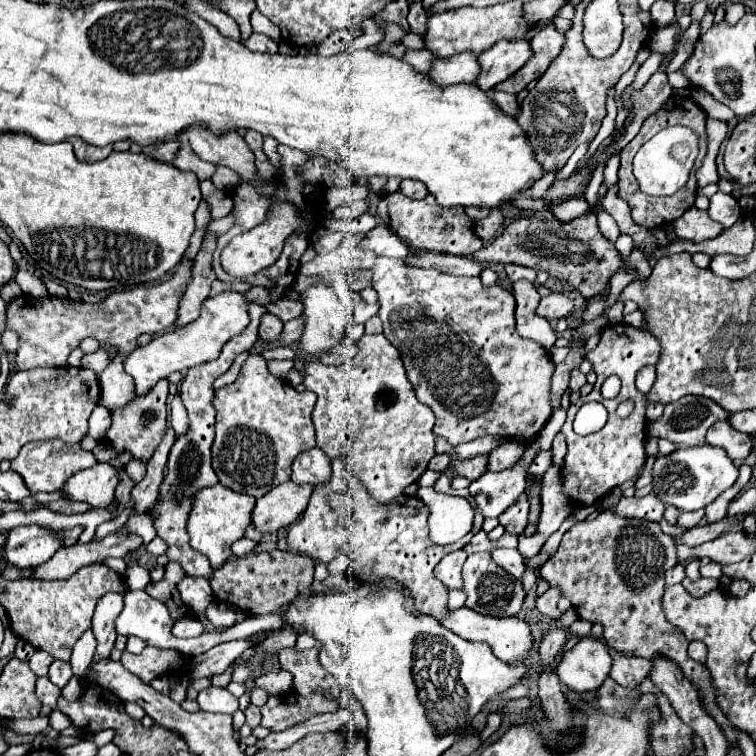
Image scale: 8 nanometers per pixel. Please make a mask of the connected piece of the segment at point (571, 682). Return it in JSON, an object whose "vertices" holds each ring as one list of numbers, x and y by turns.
{"vertices":[[582,637,572,649,562,655,556,667,560,681,576,691,586,693,598,689,610,673,612,657,604,641,594,637]]}

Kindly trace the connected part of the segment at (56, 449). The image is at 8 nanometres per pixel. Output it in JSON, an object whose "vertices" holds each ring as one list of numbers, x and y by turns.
{"vertices":[[32,441,32,443,24,445,20,449,20,455,12,461,12,469,22,475,26,487,32,493,60,491,60,485,64,485,64,481,68,481,68,477,72,477,72,473,88,469,92,465,96,465,92,451,86,451,80,445,64,445,62,441,40,441,40,443]]}

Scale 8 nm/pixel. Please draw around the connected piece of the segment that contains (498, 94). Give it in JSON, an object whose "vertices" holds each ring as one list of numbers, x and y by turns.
{"vertices":[[490,91,488,93,492,97,492,101,496,101,496,105,508,113,508,115,516,115,520,105,518,105,518,95,512,95,512,93,502,93,502,91]]}

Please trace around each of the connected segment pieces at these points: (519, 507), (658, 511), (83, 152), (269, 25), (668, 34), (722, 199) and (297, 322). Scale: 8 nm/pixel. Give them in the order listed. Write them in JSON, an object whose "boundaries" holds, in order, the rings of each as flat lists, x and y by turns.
{"boundaries":[[[522,495,516,505,512,505,510,509,506,509,498,517,498,521,500,521,500,525,506,527,508,533,520,535,528,524,528,501,526,501,526,495]],[[648,493,644,497,622,497,620,503,614,507,614,511,620,515,650,519,650,521,662,521,664,509,666,505,654,493]],[[70,137,68,139,72,145,74,145,74,153,80,161,88,161,88,163,94,163,94,161,100,161,100,159,106,159,114,147,112,145,106,145,106,147,96,147,96,145,88,145,84,143,80,137]],[[257,9,252,12,250,22,253,32,264,34,272,38,277,43,281,41,280,29,276,27,276,25,274,25,267,17,262,15]],[[677,24,657,28,654,35,649,39,648,45,650,49,658,51,658,53,672,51,674,49,674,39,678,31]],[[718,191,716,195,710,197,708,215,710,215,714,221,718,221,722,227,728,229,728,227,732,227,732,225,740,219,742,211,740,211,738,201,736,201,732,195,724,195,724,193]],[[300,315,300,317,296,317,296,319,292,319,292,321,288,321,284,325,284,333,278,339,278,345,292,345,292,343,296,343,302,337,302,331,304,331,304,317]]]}

